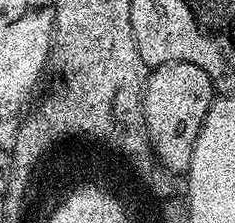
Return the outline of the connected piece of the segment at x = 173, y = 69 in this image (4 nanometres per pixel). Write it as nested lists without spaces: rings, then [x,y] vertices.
[[[167,63],[151,68],[148,83],[144,86],[144,125],[148,142],[155,158],[165,163],[172,173],[187,172],[198,133],[212,107],[214,88],[210,77],[189,63]]]

